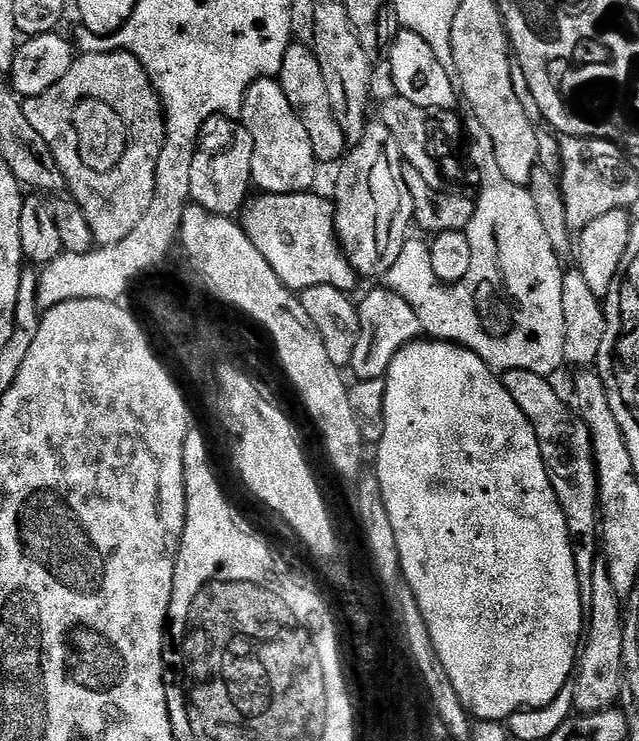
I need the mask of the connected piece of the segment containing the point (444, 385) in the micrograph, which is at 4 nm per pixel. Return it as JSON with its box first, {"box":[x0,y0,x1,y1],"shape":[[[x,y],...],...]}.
{"box":[374,338,586,722],"shape":[[[421,338],[413,340],[411,344],[406,345],[402,350],[398,350],[394,362],[390,362],[390,370],[384,380],[384,385],[386,386],[386,430],[382,434],[378,447],[375,449],[375,452],[377,452],[374,475],[376,481],[380,483],[380,497],[384,503],[386,514],[390,514],[390,523],[394,528],[403,583],[413,591],[414,598],[417,599],[422,618],[426,620],[426,627],[430,632],[434,650],[437,651],[438,658],[441,659],[442,666],[445,667],[446,674],[449,675],[450,682],[453,683],[454,690],[457,691],[458,698],[461,699],[468,712],[476,720],[499,720],[501,722],[507,721],[509,716],[513,716],[514,713],[525,708],[546,708],[555,705],[559,701],[556,699],[559,698],[560,691],[564,687],[564,691],[569,687],[570,681],[574,676],[574,669],[578,663],[578,649],[581,647],[582,637],[586,632],[586,600],[585,597],[581,596],[580,587],[578,586],[578,570],[574,562],[572,539],[568,533],[564,511],[554,494],[554,486],[550,482],[548,467],[542,458],[542,450],[538,446],[538,434],[534,434],[534,426],[530,426],[530,418],[526,418],[526,414],[522,414],[522,410],[518,410],[518,402],[514,402],[514,398],[510,398],[510,390],[506,390],[503,379],[493,372],[492,367],[485,360],[478,358],[478,354],[474,354],[468,348],[463,348],[460,344],[450,344],[446,340]]]}

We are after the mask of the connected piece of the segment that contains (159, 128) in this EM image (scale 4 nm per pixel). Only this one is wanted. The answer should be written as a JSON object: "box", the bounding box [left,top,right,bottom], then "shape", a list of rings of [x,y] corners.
{"box":[23,52,164,246],"shape":[[[88,52],[83,55],[77,55],[73,59],[70,70],[66,70],[65,76],[58,78],[58,82],[54,82],[54,86],[50,86],[50,90],[37,96],[27,97],[23,101],[23,105],[30,126],[34,126],[34,130],[38,130],[38,134],[42,134],[42,142],[46,142],[46,146],[50,146],[64,175],[64,182],[71,199],[75,200],[78,206],[82,206],[82,214],[86,214],[86,222],[90,222],[93,241],[97,245],[103,246],[122,242],[122,238],[126,238],[126,234],[130,234],[130,230],[134,230],[134,226],[138,226],[138,222],[142,222],[142,214],[146,214],[146,210],[154,198],[154,174],[158,166],[160,151],[164,145],[164,108],[160,104],[160,96],[154,90],[142,62],[138,62],[138,58],[134,58],[129,52]]]}

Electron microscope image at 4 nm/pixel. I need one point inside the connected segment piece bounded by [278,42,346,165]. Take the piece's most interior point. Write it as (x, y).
(301, 79)

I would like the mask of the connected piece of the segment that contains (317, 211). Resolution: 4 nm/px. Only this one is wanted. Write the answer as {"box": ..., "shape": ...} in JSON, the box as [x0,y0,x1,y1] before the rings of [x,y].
{"box":[242,190,358,294],"shape":[[[316,190],[294,194],[256,194],[242,209],[244,233],[254,242],[258,254],[270,262],[270,270],[280,281],[299,294],[310,286],[334,286],[351,293],[358,273],[344,256],[336,237],[336,210],[331,199],[319,196]]]}

